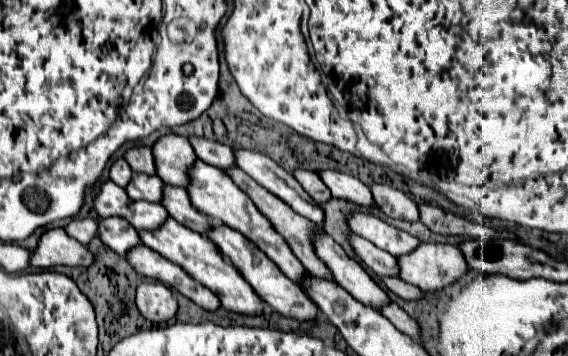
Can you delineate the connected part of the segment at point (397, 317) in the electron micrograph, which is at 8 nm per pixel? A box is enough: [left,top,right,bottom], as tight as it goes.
[381,304,421,340]

